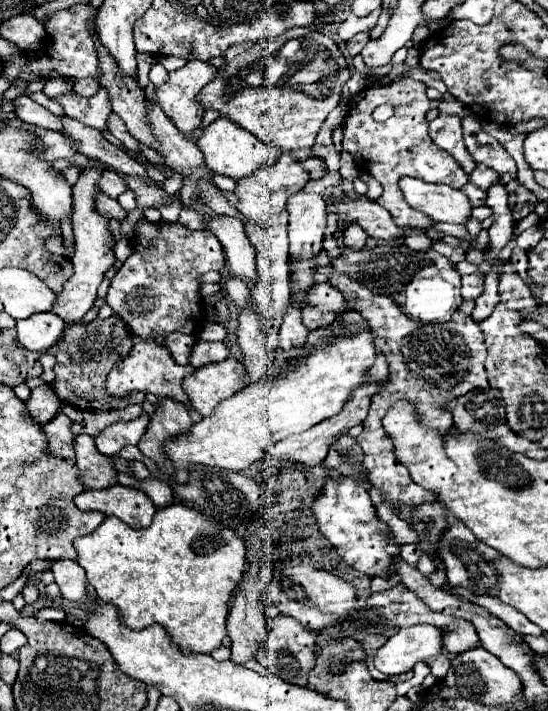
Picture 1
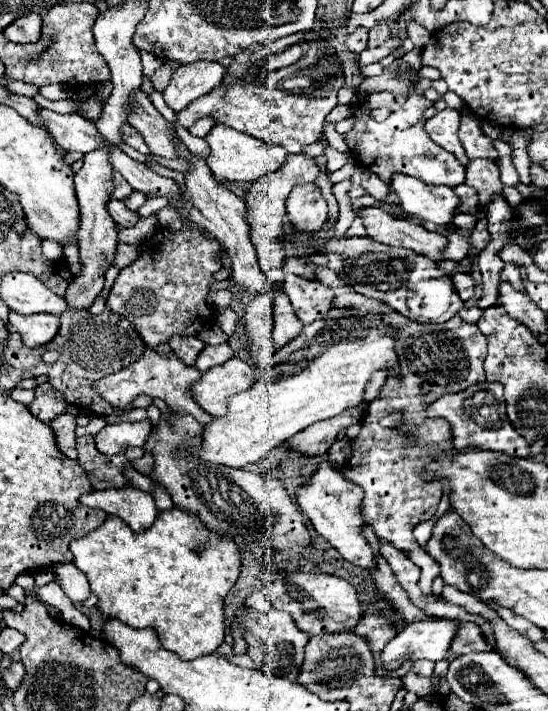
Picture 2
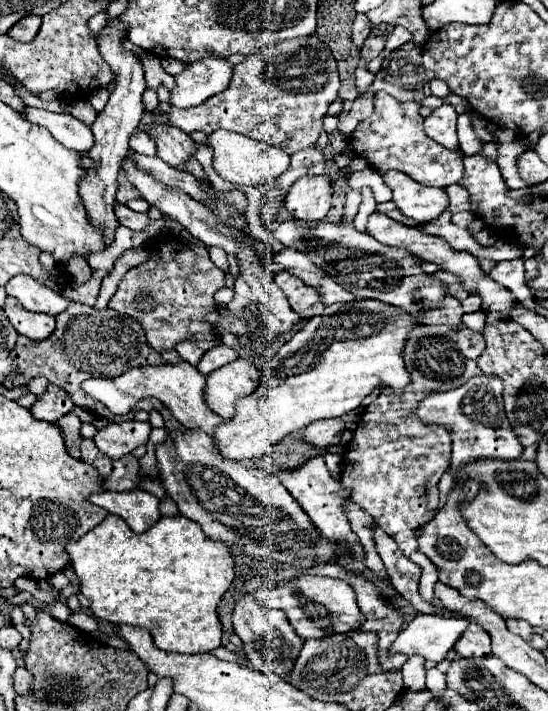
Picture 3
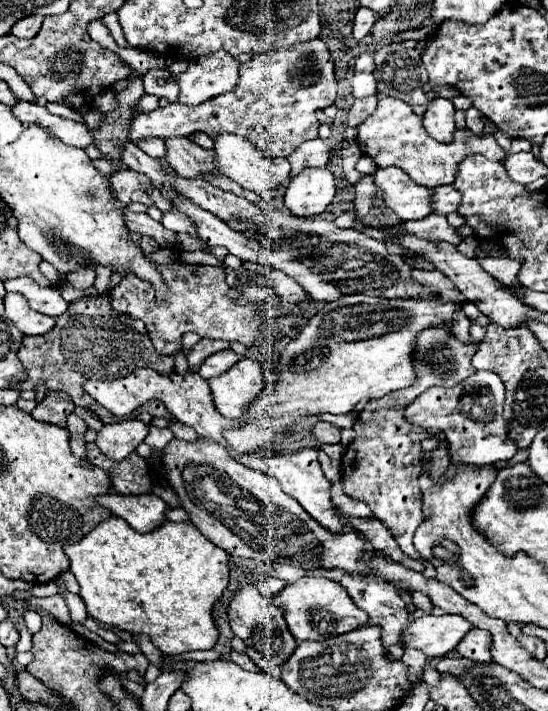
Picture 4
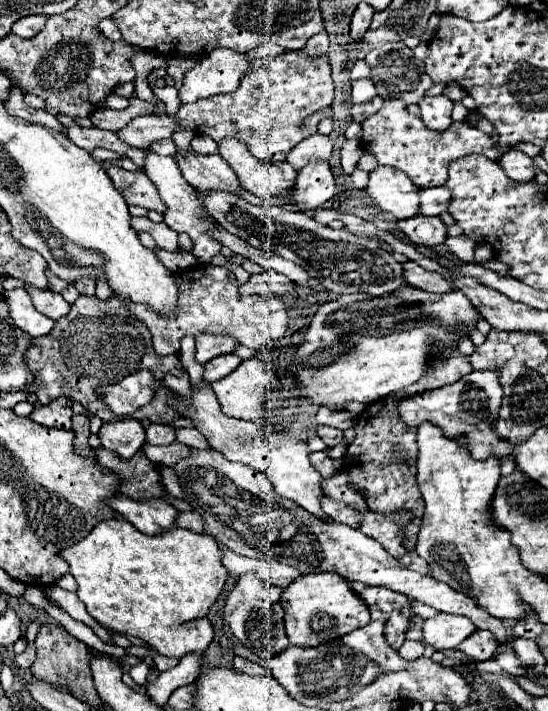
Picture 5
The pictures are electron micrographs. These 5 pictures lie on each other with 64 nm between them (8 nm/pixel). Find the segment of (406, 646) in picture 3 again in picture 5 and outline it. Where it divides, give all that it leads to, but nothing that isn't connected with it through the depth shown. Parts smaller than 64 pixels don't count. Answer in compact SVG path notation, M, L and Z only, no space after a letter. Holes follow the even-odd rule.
M438 614L424 622L422 642L434 646L434 650L452 650L468 636L476 632L476 626L464 616Z

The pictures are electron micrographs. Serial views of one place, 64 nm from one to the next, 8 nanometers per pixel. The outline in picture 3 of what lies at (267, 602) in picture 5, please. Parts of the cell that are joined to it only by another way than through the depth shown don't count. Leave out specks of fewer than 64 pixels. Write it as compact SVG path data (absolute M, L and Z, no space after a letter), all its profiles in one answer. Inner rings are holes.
M244 594L242 600L238 600L234 606L232 624L234 624L234 632L242 638L244 654L248 656L254 668L266 674L278 674L282 678L288 678L292 670L292 660L296 660L296 656L300 654L302 642L300 642L300 636L292 632L292 626L288 624L288 618L284 616L284 612L262 608L262 604L258 604L254 594Z

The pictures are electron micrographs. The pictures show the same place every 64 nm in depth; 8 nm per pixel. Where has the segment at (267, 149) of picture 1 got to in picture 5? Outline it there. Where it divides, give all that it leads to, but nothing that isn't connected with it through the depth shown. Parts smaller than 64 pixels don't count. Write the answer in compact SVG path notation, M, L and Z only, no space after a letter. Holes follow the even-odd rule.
M222 140L220 156L232 166L244 190L256 194L258 198L278 198L288 196L296 184L296 170L288 162L264 164L256 160L240 140Z

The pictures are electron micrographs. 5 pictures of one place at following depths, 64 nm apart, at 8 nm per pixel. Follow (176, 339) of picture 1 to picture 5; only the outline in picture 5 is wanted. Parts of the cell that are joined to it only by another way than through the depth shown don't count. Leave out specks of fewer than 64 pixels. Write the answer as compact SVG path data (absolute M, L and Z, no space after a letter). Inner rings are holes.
M198 334L196 336L196 360L200 364L206 364L216 356L236 352L236 346L240 346L240 344L236 342L236 338L232 338L228 334L226 336L222 336L222 334Z

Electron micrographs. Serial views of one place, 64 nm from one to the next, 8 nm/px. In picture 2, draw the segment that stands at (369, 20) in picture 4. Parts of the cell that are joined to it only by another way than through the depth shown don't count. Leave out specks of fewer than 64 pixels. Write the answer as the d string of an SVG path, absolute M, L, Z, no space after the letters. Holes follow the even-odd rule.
M356 28L356 30L348 36L346 46L348 46L348 50L360 54L360 52L366 48L366 42L368 42L368 28Z

